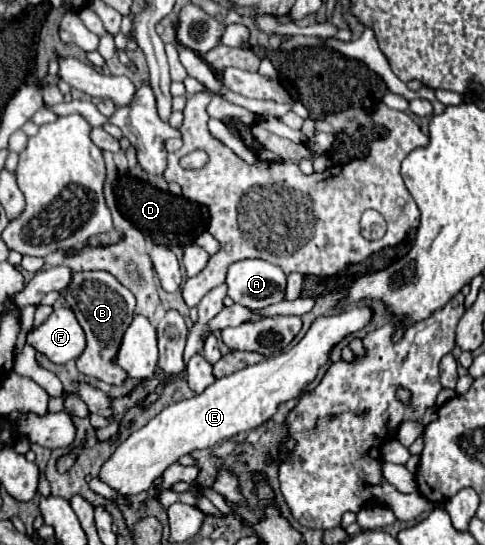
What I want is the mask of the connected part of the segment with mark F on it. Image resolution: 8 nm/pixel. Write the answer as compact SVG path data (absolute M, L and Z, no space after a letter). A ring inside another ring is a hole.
M61 307L39 329L29 331L27 343L53 363L67 363L85 351L85 333L75 313L69 307Z

